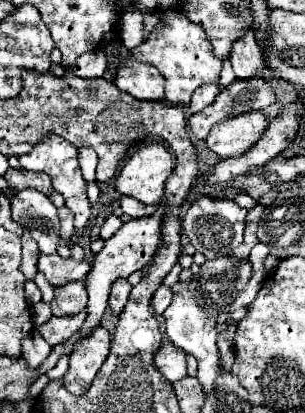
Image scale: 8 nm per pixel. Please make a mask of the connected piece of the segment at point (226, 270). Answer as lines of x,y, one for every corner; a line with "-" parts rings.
223,256
219,260
207,260
205,264
201,264
201,272
193,274
189,282
177,282
171,286
173,300
163,314
167,320
167,336
175,346
195,356
195,360
199,362
197,378
207,394
213,390
219,368
219,352
215,346
217,316
219,312
229,312
231,300
237,298
237,294
245,288
249,278
251,278
249,262
239,262

